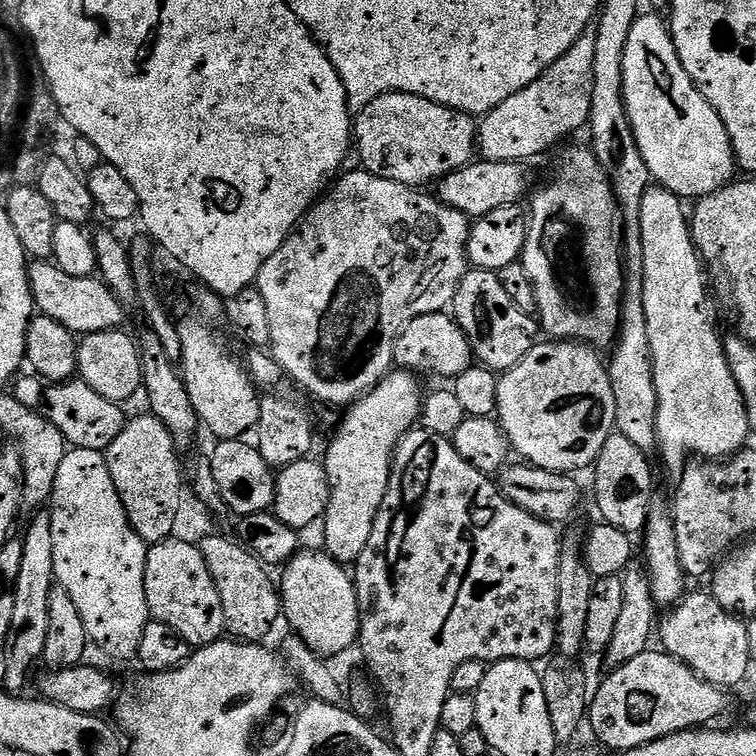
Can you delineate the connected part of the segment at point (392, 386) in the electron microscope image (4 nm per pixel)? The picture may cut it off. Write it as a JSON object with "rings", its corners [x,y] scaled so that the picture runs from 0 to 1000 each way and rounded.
{"rings":[[[520,489],[508,499],[508,504],[503,507],[499,513],[492,517],[481,520],[475,529],[470,530],[459,541],[460,545],[455,550],[455,557],[450,561],[450,567],[439,577],[439,583],[434,587],[434,599],[426,603],[426,612],[430,624],[435,632],[435,667],[426,684],[426,694],[429,693],[429,720],[426,718],[427,729],[435,730],[448,746],[456,749],[470,747],[472,738],[479,733],[479,728],[484,728],[484,717],[489,717],[489,705],[495,701],[495,690],[500,685],[500,675],[505,669],[505,664],[511,659],[511,648],[516,638],[516,627],[519,626],[519,604],[524,601],[524,593],[529,587],[530,579],[538,571],[544,571],[546,566],[552,565],[556,553],[556,537],[558,533],[558,517],[556,519],[556,508],[550,504],[552,499],[540,489]]]}

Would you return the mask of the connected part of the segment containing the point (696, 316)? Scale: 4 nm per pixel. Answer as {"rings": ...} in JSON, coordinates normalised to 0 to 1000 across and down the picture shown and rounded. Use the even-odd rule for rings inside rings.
{"rings":[[[858,246],[849,257],[847,313],[852,337],[852,409],[857,422],[870,521],[868,585],[884,624],[898,632],[917,604],[952,608],[989,586],[992,562],[984,522],[966,489],[958,450],[947,435],[947,407],[931,366],[934,351],[915,319],[906,266],[886,251]]]}

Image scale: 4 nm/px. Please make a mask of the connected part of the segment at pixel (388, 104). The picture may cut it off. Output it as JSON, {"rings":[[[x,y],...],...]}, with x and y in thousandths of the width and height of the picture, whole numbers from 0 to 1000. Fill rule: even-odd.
{"rings":[[[512,122],[500,130],[495,130],[495,135],[489,135],[483,143],[475,148],[468,159],[468,196],[476,200],[476,212],[480,226],[495,230],[500,235],[516,235],[516,241],[532,241],[544,249],[556,249],[557,246],[575,245],[586,233],[595,230],[607,222],[615,222],[618,217],[626,216],[627,208],[632,201],[632,164],[626,155],[618,148],[607,148],[599,143],[585,140],[579,135],[569,135],[563,130],[553,130],[548,124],[537,124],[536,122]]]}

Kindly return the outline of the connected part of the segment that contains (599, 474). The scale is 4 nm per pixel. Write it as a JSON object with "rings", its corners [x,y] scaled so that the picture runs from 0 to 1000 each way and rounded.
{"rings":[[[813,570],[807,579],[802,579],[802,590],[796,590],[786,615],[788,672],[794,676],[792,687],[798,692],[832,706],[851,705],[857,694],[864,660],[869,655],[868,630],[862,626],[862,614],[857,607],[858,599],[839,590],[839,585],[820,571]]]}

